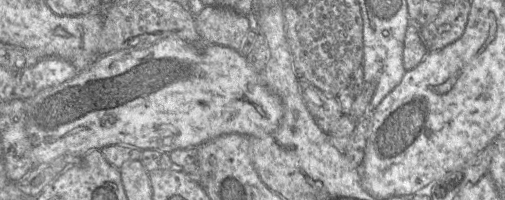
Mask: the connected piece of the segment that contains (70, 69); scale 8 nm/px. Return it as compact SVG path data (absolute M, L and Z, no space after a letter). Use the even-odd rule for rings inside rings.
M43 58L32 67L34 91L59 85L77 74L76 68L60 58Z

